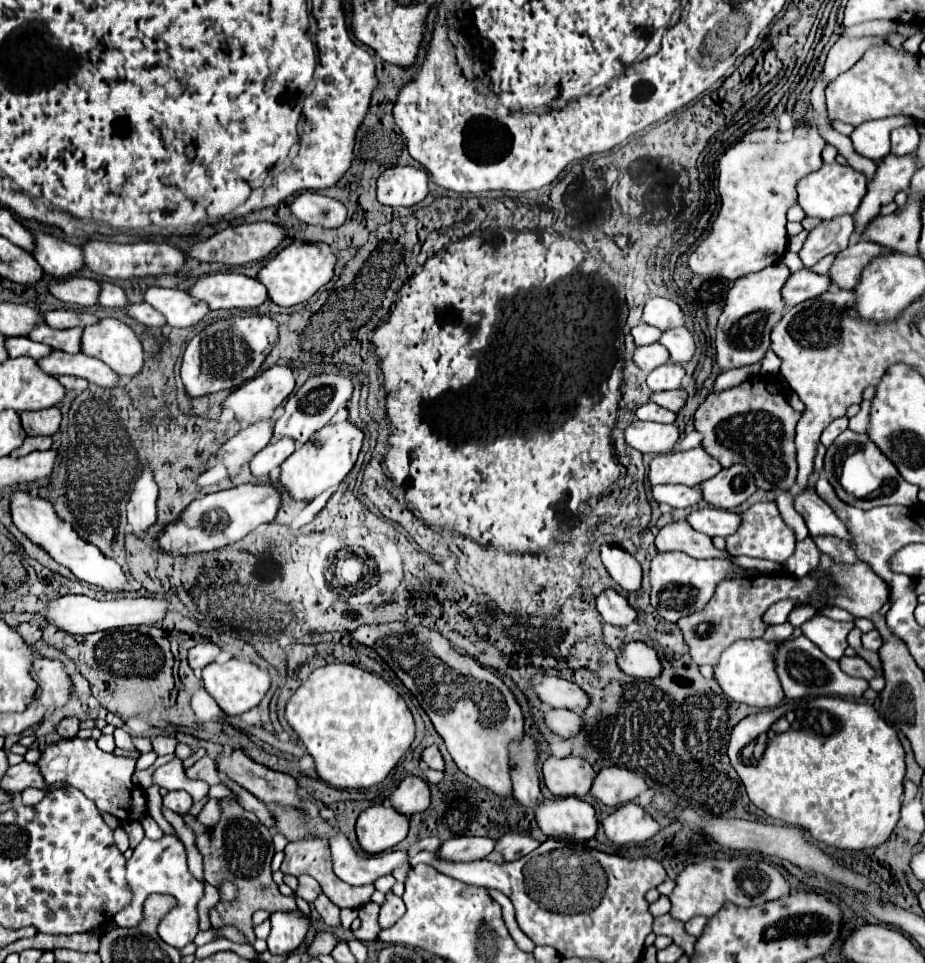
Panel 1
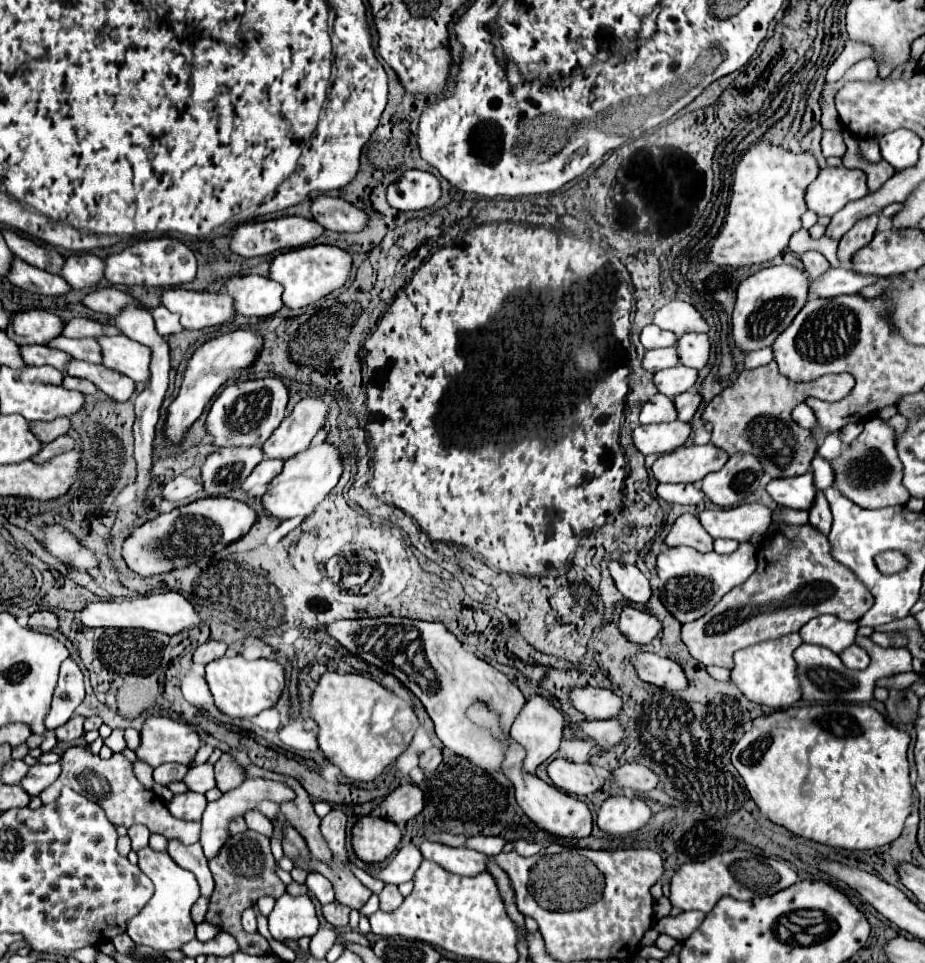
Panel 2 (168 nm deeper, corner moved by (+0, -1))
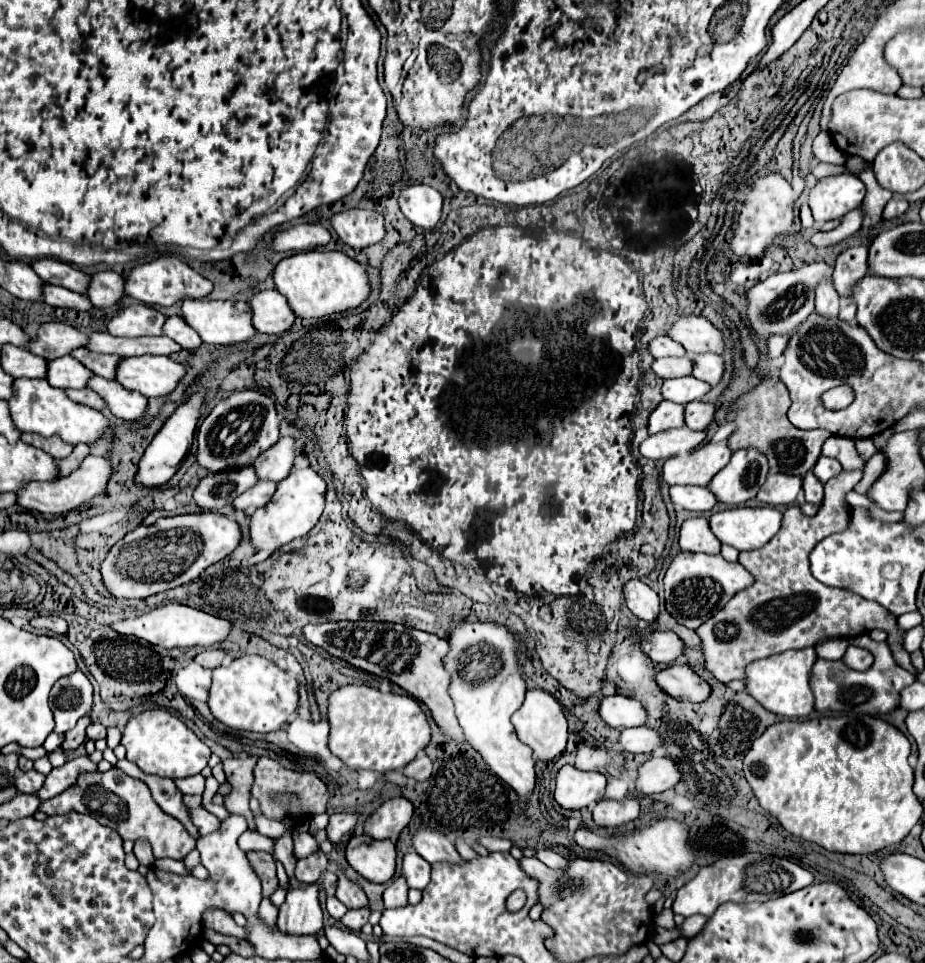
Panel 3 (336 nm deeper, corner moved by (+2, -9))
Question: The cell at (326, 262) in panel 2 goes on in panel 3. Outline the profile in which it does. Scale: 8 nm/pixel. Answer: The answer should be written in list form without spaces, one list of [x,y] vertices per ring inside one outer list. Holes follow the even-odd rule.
[[[311,250],[283,258],[273,272],[275,288],[281,292],[297,318],[319,318],[333,312],[357,308],[369,296],[369,280],[365,266],[343,252]]]

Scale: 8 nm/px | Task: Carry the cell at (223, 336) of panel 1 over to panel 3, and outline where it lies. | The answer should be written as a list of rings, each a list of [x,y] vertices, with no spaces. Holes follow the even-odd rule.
[[[199,390],[199,392],[193,392],[169,418],[167,422],[163,424],[163,428],[155,434],[153,442],[147,446],[141,462],[139,462],[139,472],[135,476],[135,482],[143,488],[149,488],[149,486],[161,486],[165,484],[179,468],[181,460],[187,456],[191,444],[193,444],[193,436],[195,436],[195,428],[197,428],[197,422],[199,422],[199,414],[201,414],[201,406],[207,398],[209,390]]]

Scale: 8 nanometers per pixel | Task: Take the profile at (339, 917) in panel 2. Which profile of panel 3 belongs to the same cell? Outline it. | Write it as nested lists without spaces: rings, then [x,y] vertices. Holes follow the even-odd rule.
[[[359,908],[359,910],[347,910],[347,914],[339,920],[345,928],[349,928],[351,932],[359,932],[361,926],[367,922],[369,918],[369,908]]]

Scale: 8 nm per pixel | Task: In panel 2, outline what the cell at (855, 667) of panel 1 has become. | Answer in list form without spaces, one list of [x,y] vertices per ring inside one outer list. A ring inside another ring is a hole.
[[[851,644],[851,648],[845,648],[839,654],[839,658],[851,670],[863,670],[863,668],[869,666],[869,654],[861,646],[857,646],[857,644]]]

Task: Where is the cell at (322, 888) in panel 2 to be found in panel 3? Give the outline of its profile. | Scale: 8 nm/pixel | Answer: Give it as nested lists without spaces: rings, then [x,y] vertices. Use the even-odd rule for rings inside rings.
[[[329,896],[329,898],[327,898],[327,912],[329,912],[335,920],[339,920],[339,918],[347,912],[347,908],[345,908],[335,896]]]

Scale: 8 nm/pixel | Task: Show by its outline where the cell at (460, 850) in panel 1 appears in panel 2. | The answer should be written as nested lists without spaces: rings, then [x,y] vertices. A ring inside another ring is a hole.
[[[473,836],[467,840],[465,846],[473,848],[477,852],[483,852],[487,856],[497,856],[503,850],[505,840],[501,836]]]

